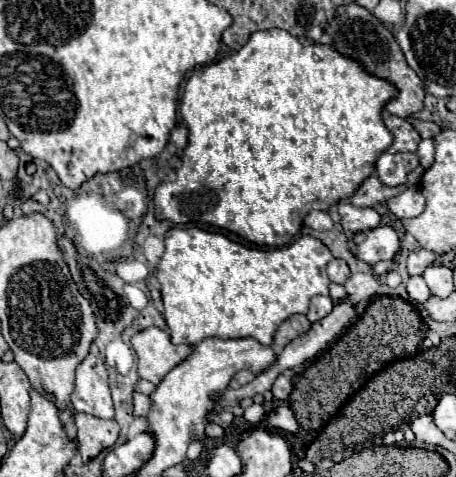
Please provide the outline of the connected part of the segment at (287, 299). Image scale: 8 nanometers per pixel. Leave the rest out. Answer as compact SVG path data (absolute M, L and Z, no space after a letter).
M191 226L172 228L164 236L166 252L156 268L156 278L162 284L164 318L174 344L198 344L204 338L246 338L252 336L260 344L270 346L276 328L292 314L306 314L310 298L316 294L328 296L326 264L334 258L324 242L314 236L300 236L290 246L262 250L242 246L220 232L210 232Z

